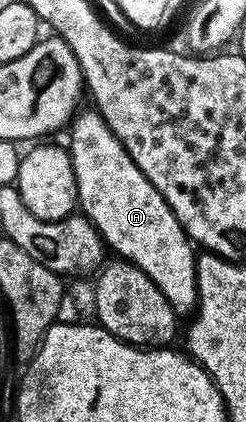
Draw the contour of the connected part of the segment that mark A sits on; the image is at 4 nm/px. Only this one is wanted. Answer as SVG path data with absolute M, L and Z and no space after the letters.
M97 109L85 111L79 110L69 124L70 143L68 150L72 169L78 186L78 207L81 214L89 219L95 229L102 235L102 242L107 248L115 251L115 256L123 260L135 263L164 293L164 297L170 303L175 316L189 316L198 305L198 278L196 269L198 260L196 258L196 247L186 230L180 225L176 213L164 201L164 197L155 189L152 181L136 165L136 161L127 153L124 145L114 135L112 129L107 125L101 112Z

